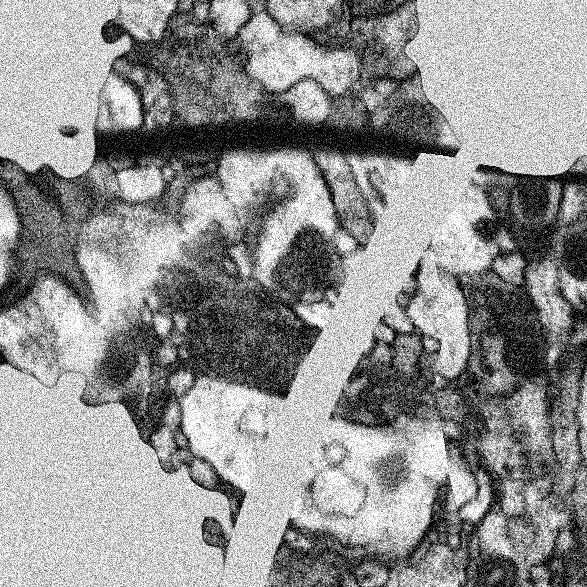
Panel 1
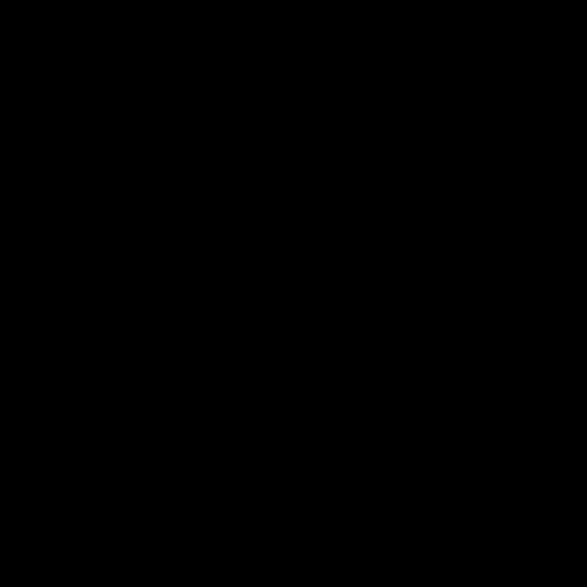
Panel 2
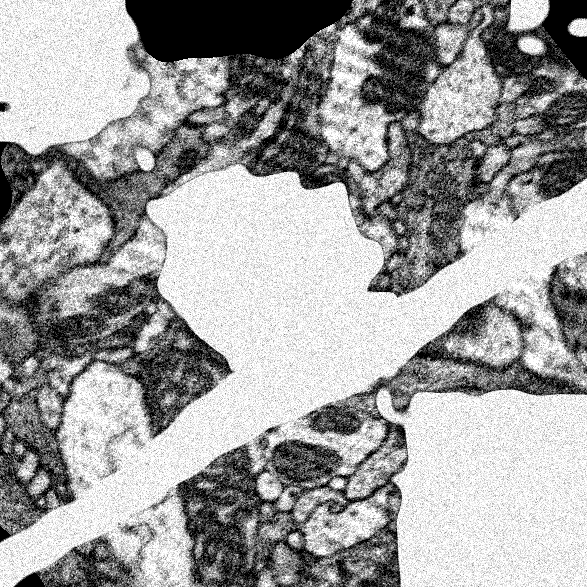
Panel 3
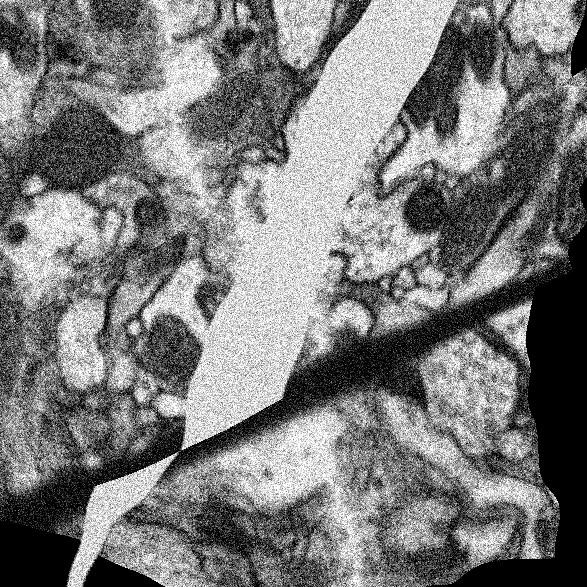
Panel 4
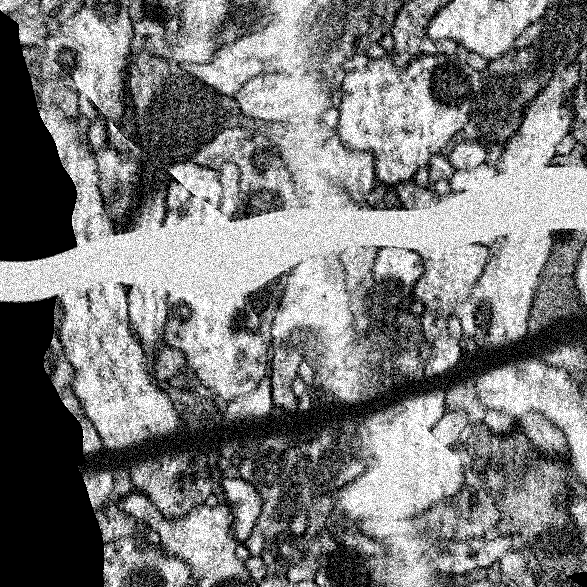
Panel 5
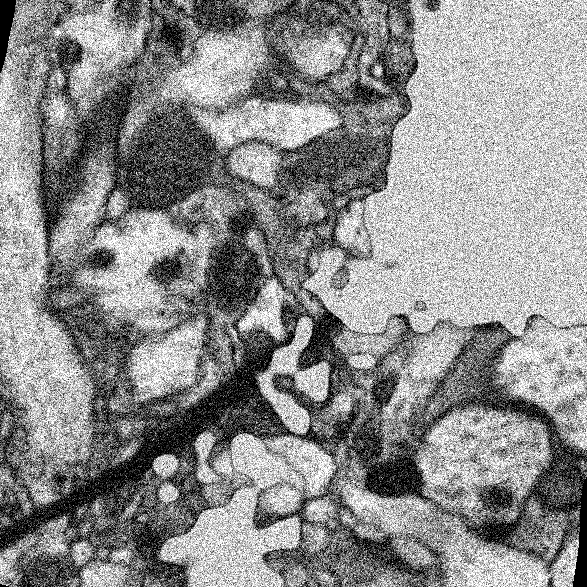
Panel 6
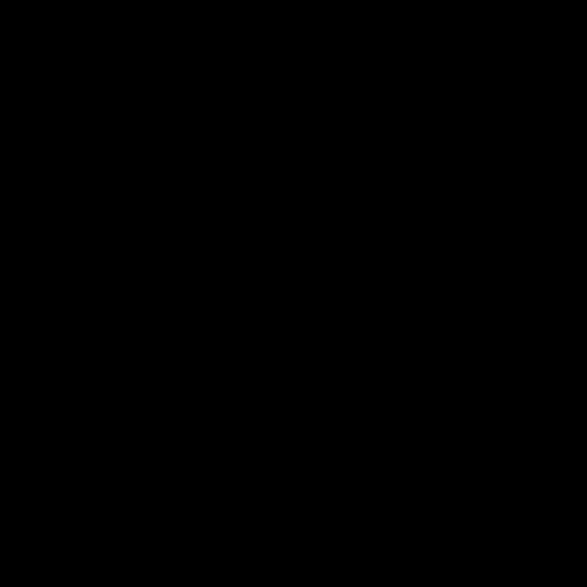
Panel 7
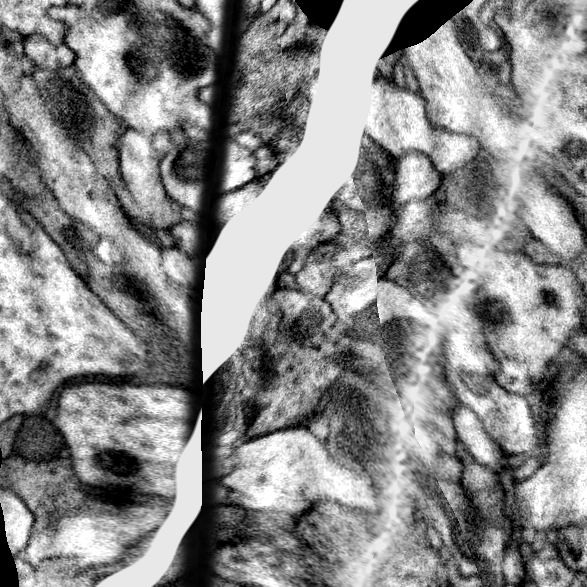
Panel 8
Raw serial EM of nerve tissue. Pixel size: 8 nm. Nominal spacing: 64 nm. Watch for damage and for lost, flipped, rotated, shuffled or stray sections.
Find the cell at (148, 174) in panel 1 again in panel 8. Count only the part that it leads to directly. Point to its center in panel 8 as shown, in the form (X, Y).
(180, 268)

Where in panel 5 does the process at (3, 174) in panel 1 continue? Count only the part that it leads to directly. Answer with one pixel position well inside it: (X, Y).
(557, 299)

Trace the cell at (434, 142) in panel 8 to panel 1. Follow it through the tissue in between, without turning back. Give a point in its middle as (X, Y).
(277, 61)

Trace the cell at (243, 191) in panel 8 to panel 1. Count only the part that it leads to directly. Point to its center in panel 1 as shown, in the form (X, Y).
(238, 167)

